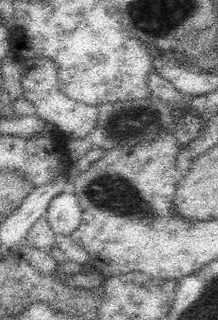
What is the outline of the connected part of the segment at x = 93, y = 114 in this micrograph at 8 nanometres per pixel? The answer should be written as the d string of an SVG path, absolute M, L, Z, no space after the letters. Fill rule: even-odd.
M40 59L40 65L34 65L26 73L22 73L20 85L22 87L20 97L24 97L35 106L38 118L52 124L62 134L79 139L86 137L97 127L99 117L97 107L78 103L59 90L58 68L51 59Z

